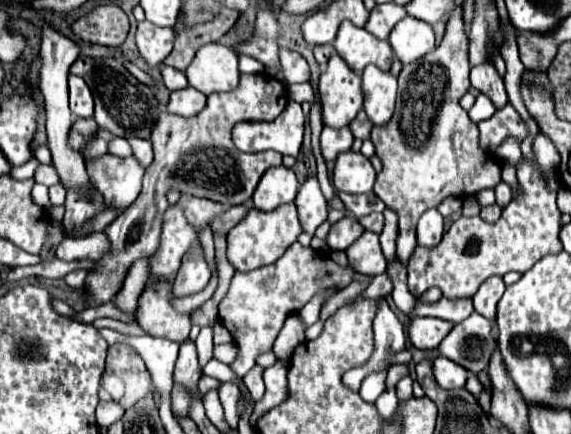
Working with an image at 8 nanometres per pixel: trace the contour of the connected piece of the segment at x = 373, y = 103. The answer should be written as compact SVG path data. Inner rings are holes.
M366 66L362 74L362 92L364 92L364 110L368 118L380 126L386 124L394 114L398 78L392 72L378 70L376 66Z

